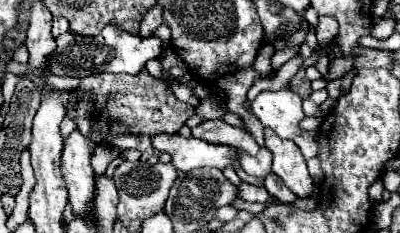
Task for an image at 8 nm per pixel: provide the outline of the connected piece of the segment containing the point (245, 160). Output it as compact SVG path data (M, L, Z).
M261 147L257 155L249 155L247 151L237 151L237 155L243 171L247 171L249 175L263 179L271 171L271 151L267 147Z

